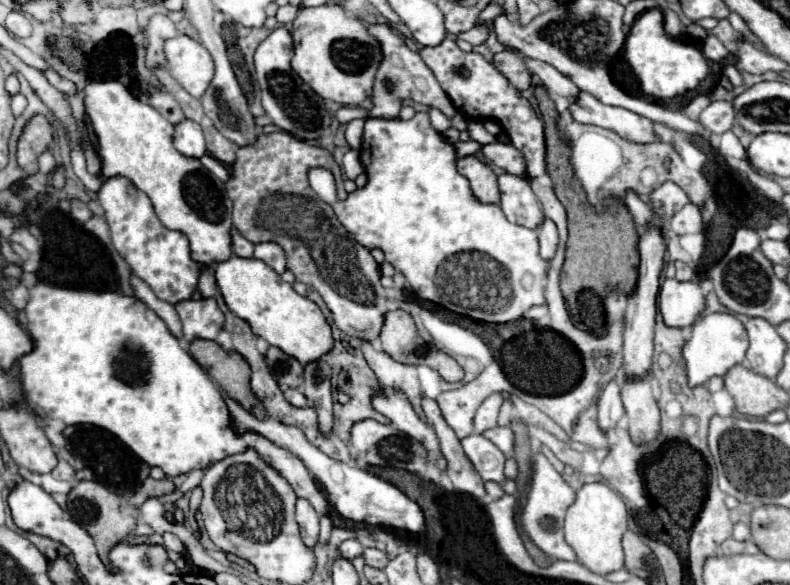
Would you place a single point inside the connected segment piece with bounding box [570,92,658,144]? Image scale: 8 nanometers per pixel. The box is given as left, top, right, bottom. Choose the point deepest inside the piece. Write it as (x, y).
(635, 128)

